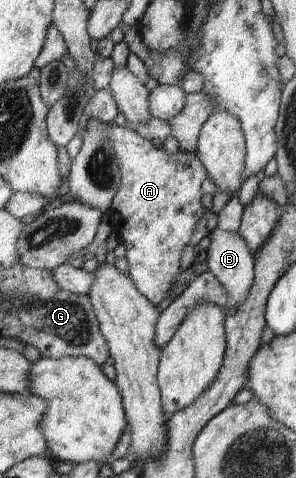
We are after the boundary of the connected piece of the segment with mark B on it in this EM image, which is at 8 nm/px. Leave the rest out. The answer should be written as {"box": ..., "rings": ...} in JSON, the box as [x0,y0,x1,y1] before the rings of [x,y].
{"box":[206,229,255,311],"rings":[[[213,229],[209,235],[211,243],[206,251],[209,272],[227,290],[226,311],[241,305],[255,279],[255,259],[245,239],[237,233]]]}

